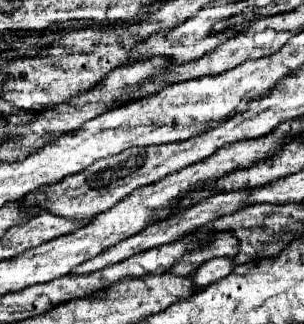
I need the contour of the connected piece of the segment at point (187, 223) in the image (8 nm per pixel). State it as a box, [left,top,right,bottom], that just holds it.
[72,187,254,275]

